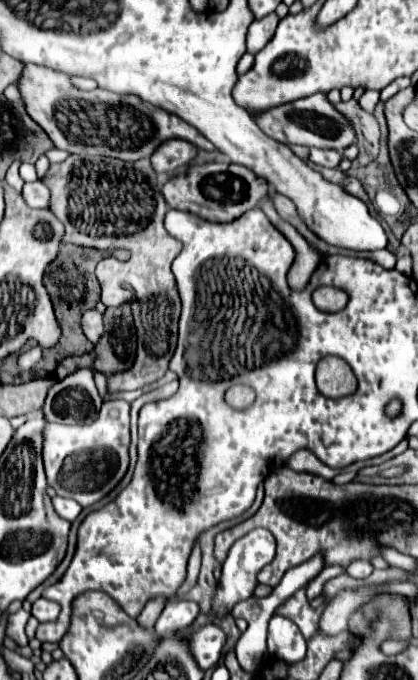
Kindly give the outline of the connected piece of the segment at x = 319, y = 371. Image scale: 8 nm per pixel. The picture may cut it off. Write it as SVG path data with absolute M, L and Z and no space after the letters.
M324 357L316 367L316 385L322 395L338 399L352 395L356 391L356 377L354 371L346 361L340 357Z

